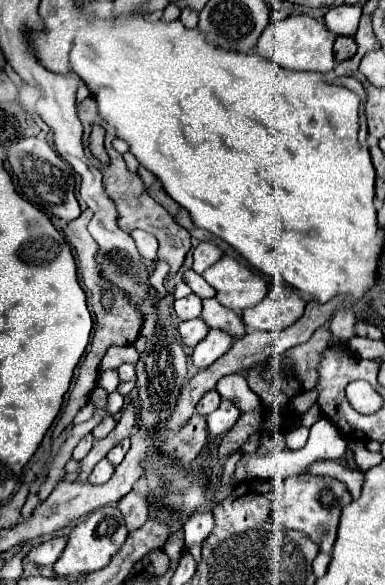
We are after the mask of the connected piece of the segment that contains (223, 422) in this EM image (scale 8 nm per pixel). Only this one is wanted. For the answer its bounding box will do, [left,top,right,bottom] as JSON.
[207,401,239,437]

